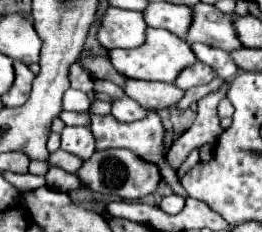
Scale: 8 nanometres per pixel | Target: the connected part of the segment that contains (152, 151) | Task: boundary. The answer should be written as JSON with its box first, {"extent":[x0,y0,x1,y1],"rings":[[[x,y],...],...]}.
{"extent":[91,111,181,193],"rings":[[[147,111],[147,115],[139,121],[133,121],[133,123],[121,123],[117,121],[115,117],[111,115],[91,115],[91,131],[93,131],[93,137],[95,137],[95,149],[101,151],[101,149],[109,149],[109,147],[125,147],[129,151],[133,151],[135,155],[139,155],[141,159],[145,161],[151,161],[159,167],[161,175],[165,181],[169,181],[173,185],[173,189],[179,193],[181,187],[177,183],[177,173],[173,171],[173,167],[169,165],[167,161],[167,147],[165,147],[165,129],[161,125],[161,117],[155,113],[155,111]]]}

